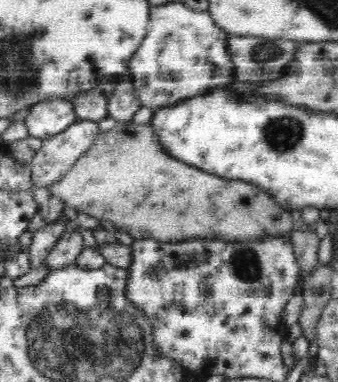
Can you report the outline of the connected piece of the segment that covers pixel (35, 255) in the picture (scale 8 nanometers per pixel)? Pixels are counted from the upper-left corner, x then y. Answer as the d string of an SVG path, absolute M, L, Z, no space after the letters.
M59 220L33 232L32 242L27 252L30 257L31 269L38 269L45 264L50 250L67 230L73 230L73 226Z

